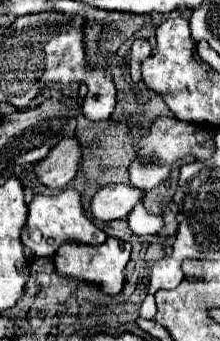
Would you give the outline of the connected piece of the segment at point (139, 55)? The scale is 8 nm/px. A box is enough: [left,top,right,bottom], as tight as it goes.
[130,40,150,84]

